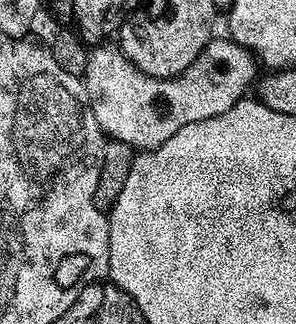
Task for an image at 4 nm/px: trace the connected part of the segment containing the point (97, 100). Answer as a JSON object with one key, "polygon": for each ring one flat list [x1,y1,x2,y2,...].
{"polygon":[[216,39,209,40,208,44,204,46,204,50,198,55,198,59,194,59,194,63,190,63,190,67,186,67,186,71,179,73,177,77,151,77,146,75,134,64,132,58,128,56,127,52,116,49,100,49,104,47,96,47,96,49,87,54,84,62,84,71,82,80,84,83,84,91,88,94,88,104,92,107,92,114,94,119,100,124,100,130,104,132,111,140,120,141,123,145,129,145,134,151,151,151,162,147,162,143,166,143,166,139,170,139,170,135,182,131,182,127,186,127,190,123,198,123,202,119,210,119,214,115,222,115,230,107,234,107,245,96,244,93,249,92,250,86,257,80,258,72,256,73,257,58,253,56,249,50,245,49,243,45,239,45,237,41,225,39,225,41,216,41]]}

